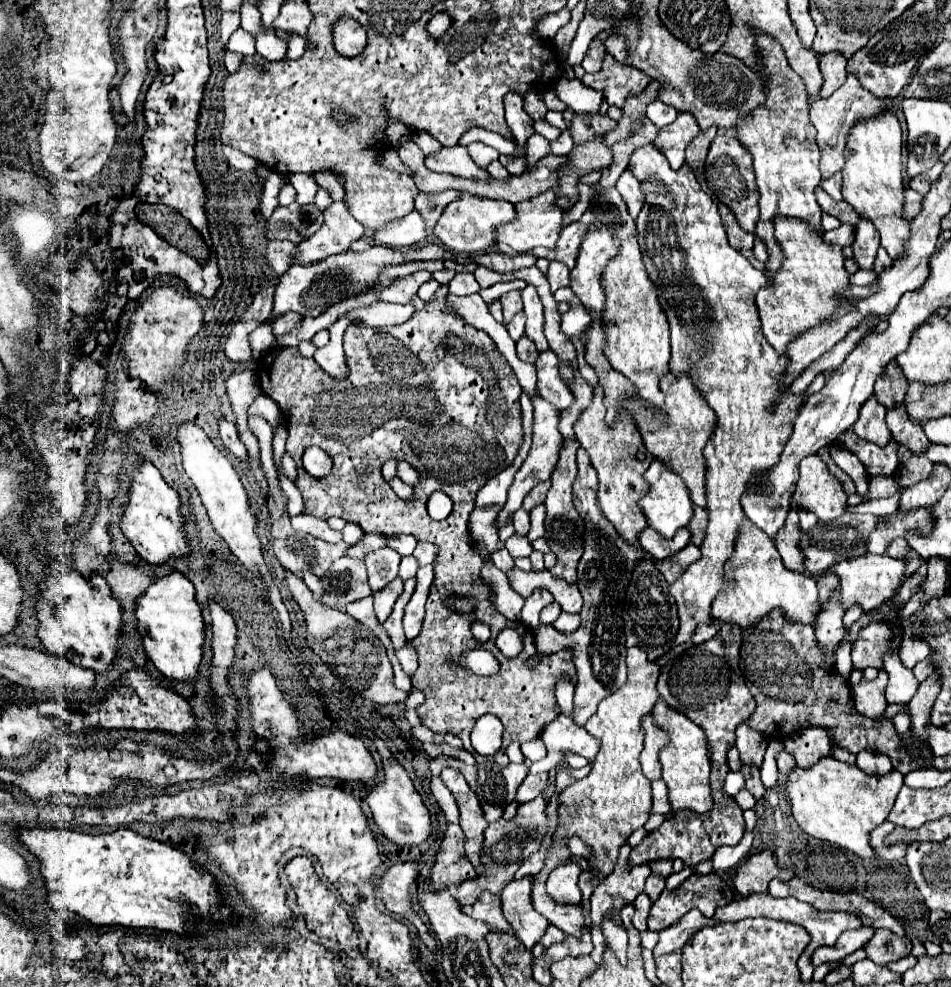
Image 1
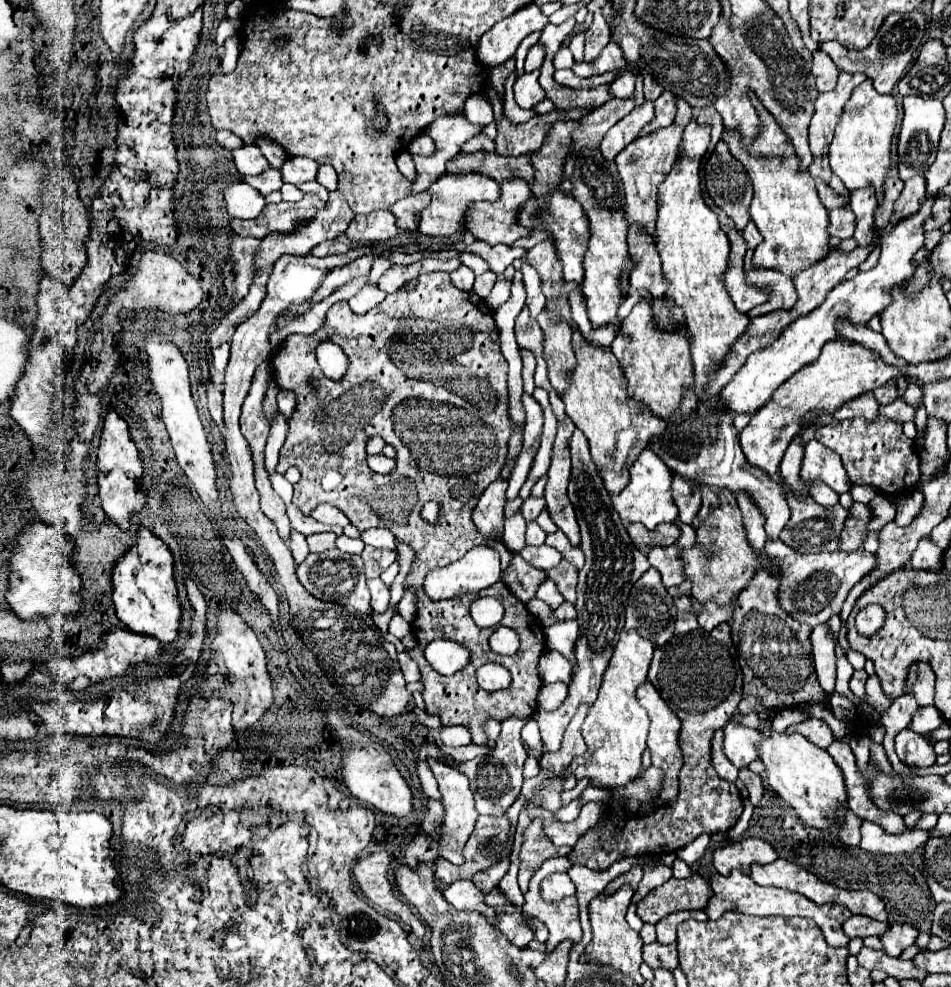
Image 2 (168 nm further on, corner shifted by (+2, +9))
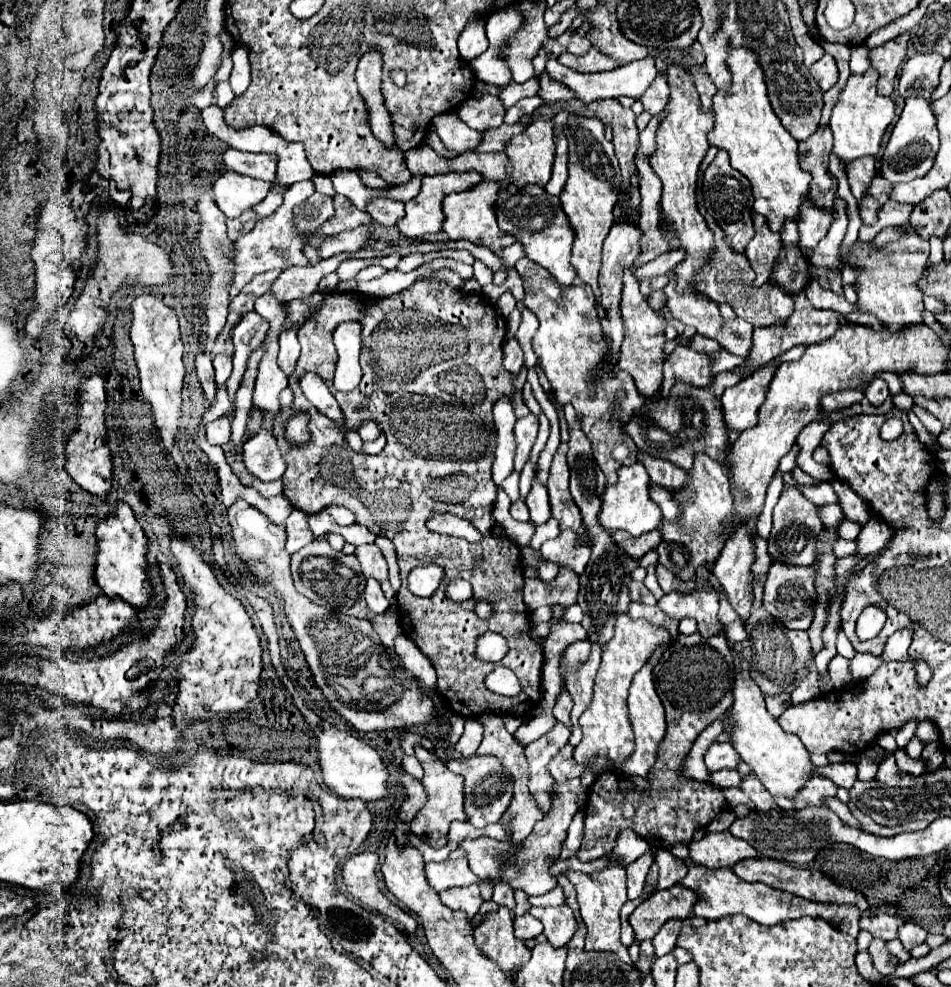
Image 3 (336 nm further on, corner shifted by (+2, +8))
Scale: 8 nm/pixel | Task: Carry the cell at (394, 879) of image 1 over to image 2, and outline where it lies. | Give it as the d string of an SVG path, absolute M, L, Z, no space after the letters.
M375 852L367 858L357 860L357 864L353 866L353 876L361 892L369 898L369 902L379 906L381 910L387 910L399 916L401 922L405 922L413 930L413 934L421 938L425 934L425 926L411 912L411 908L405 902L401 902L391 890L391 882L387 878L389 862L391 862L391 856L387 852Z

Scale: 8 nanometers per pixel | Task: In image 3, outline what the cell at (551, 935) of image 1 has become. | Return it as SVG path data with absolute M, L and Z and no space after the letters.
M529 913L515 917L515 935L521 939L533 939L543 933L543 925L539 919L531 917Z

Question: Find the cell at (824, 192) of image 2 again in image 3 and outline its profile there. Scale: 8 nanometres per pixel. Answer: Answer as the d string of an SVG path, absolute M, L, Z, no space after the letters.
M809 201L801 209L801 219L799 219L801 247L815 247L825 237L831 223L833 223L833 215L825 209L821 211L815 203Z

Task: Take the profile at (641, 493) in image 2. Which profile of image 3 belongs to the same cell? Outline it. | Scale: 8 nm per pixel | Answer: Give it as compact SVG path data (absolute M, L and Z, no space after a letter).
M635 463L631 467L621 467L617 485L607 485L607 489L605 489L601 525L609 531L625 529L633 537L659 529L663 523L663 513L661 513L661 507L651 499L649 491L651 491L651 479L649 479L643 463Z

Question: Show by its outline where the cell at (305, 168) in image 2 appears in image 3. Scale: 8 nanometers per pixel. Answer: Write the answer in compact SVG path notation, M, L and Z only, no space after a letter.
M229 147L223 153L223 163L227 169L253 179L273 181L276 176L277 159L265 153L249 153L249 151L239 151Z

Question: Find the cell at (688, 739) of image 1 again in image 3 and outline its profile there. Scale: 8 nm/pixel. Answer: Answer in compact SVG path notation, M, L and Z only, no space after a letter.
M647 663L647 667L643 667L639 673L635 673L633 683L631 683L631 687L629 687L629 697L627 697L629 715L631 715L631 723L633 723L633 731L635 731L635 751L633 751L629 763L623 763L621 769L623 769L625 773L635 773L635 775L641 775L641 777L645 777L645 775L651 771L651 767L655 765L657 755L659 755L659 747L661 747L661 743L663 743L665 729L667 729L663 703L661 703L661 699L657 697L657 691L655 691L655 687L653 687L651 669L653 669L651 663Z

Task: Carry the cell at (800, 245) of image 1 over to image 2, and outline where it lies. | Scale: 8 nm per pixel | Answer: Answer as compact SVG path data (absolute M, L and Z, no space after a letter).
M749 92L749 98L751 98L755 110L757 110L757 116L761 118L761 130L759 130L759 134L753 138L751 144L743 146L741 144L741 134L737 130L725 128L723 130L723 140L727 142L731 154L745 166L745 170L747 170L751 182L753 182L753 192L755 194L753 194L753 202L751 202L751 218L753 218L753 222L757 224L757 228L759 228L759 232L763 236L763 242L755 248L753 262L759 268L773 268L773 270L783 272L789 278L795 278L801 270L813 266L819 258L823 258L831 250L827 246L827 240L829 240L827 210L825 210L825 206L821 204L821 200L817 196L817 188L815 188L813 176L809 172L801 172L799 158L797 158L795 150L793 150L793 144L789 142L789 136L785 136L785 132L781 130L781 126L765 110L765 106L757 100L757 96L753 92Z

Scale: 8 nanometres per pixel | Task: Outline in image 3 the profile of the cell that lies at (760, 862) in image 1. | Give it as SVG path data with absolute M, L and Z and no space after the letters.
M727 831L703 835L699 841L693 841L689 845L689 851L689 857L707 869L733 869L739 861L757 857L757 851L749 843L729 835Z

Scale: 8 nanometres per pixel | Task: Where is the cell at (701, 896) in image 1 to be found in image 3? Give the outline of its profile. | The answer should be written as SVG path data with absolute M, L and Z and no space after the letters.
M673 885L669 889L655 891L629 917L629 923L635 929L635 939L653 939L665 921L687 919L695 903L697 893L683 885Z

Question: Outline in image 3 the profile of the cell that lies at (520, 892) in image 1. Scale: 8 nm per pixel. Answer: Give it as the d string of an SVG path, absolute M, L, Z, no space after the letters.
M507 907L489 911L483 923L475 929L475 939L477 947L495 959L503 971L517 971L523 963L529 961L531 949L527 949L523 939L515 937L513 911Z

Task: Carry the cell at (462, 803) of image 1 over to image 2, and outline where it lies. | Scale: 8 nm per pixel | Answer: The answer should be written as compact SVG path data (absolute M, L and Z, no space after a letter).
M427 758L427 764L431 768L431 772L435 774L435 780L439 784L441 790L441 802L445 806L445 816L443 816L443 824L441 824L441 838L439 838L439 856L449 860L451 864L463 864L463 846L469 838L469 834L475 828L475 822L479 818L479 812L475 810L475 802L473 802L473 794L469 788L469 780L465 778L465 774L461 774L459 770L437 762L435 758Z

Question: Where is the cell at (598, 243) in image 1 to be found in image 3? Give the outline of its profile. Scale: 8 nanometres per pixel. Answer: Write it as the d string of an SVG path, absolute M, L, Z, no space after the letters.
M509 185L505 193L499 195L495 211L499 227L507 233L513 233L517 241L525 245L525 255L529 259L545 267L557 279L559 285L573 285L573 281L577 279L577 271L571 265L571 247L575 241L575 231L569 225L559 197L549 195L543 187L537 185L525 185L521 189Z

